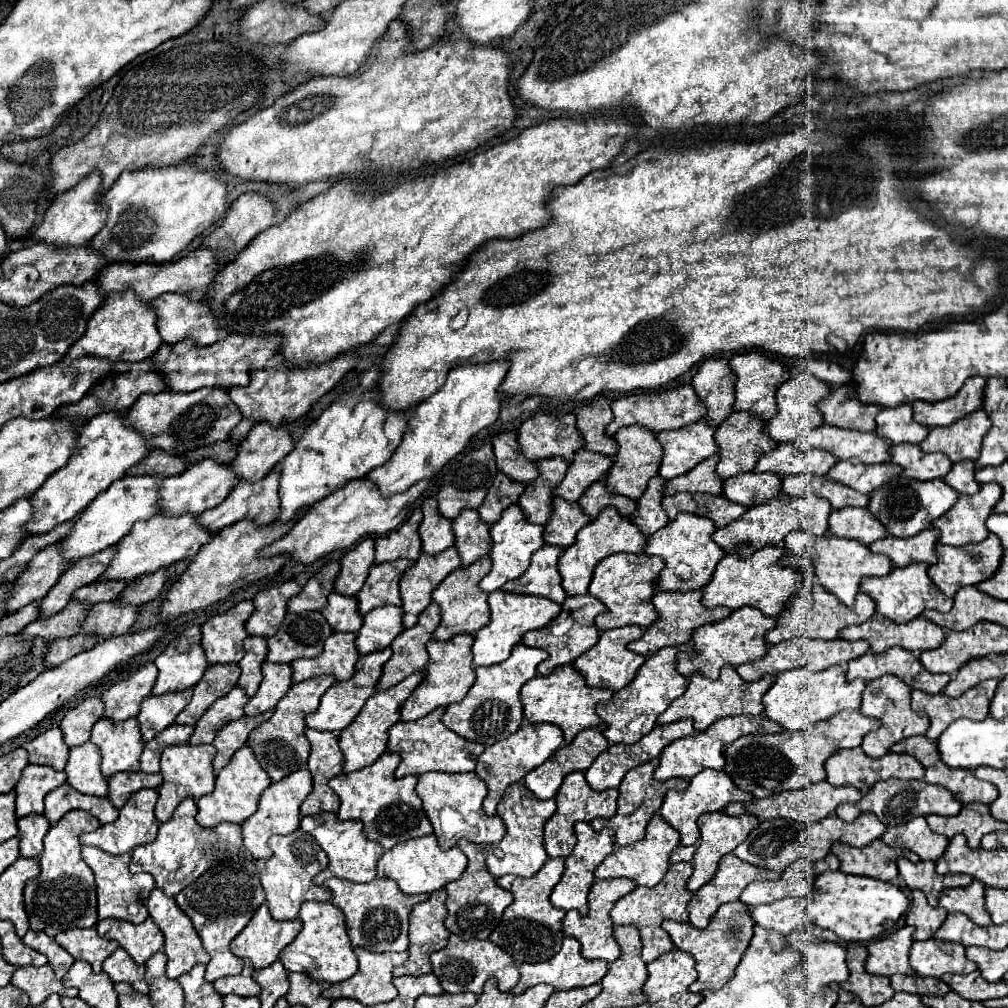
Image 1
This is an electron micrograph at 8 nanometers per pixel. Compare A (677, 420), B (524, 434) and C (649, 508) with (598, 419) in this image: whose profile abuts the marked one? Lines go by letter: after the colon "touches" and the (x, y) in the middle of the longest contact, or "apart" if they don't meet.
A: touches (611, 422)
B: touches (579, 430)
C: apart

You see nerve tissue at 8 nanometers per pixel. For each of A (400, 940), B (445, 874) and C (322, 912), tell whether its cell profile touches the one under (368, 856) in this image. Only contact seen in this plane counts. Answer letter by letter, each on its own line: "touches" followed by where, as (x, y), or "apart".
A: touches (349, 880)
B: touches (377, 862)
C: apart

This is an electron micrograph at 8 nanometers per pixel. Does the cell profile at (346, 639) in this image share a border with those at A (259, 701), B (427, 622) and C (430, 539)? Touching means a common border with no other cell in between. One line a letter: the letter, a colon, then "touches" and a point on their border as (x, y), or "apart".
A: touches (292, 672)
B: apart
C: apart

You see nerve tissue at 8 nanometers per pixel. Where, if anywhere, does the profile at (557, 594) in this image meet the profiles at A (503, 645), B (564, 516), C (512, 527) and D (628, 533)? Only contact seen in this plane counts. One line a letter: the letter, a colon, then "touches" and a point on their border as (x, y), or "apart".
A: touches (532, 594)
B: touches (555, 545)
C: touches (525, 570)
D: touches (560, 575)

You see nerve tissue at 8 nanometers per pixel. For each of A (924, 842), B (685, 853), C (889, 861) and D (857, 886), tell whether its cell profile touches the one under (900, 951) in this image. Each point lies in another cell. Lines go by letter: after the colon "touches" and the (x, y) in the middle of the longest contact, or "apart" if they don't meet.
A: apart
B: apart
C: apart
D: touches (881, 935)

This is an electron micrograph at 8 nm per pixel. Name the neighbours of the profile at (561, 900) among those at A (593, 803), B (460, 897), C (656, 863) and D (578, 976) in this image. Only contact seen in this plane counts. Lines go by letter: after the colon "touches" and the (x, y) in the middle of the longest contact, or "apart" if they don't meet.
A: touches (575, 835)
B: apart
C: touches (601, 862)
D: apart

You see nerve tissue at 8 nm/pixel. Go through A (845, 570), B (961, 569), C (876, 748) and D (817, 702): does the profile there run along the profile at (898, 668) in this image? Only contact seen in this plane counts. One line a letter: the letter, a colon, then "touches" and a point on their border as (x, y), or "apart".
A: apart
B: apart
C: touches (892, 675)
D: touches (853, 679)

